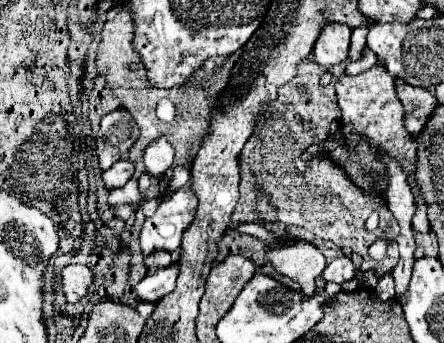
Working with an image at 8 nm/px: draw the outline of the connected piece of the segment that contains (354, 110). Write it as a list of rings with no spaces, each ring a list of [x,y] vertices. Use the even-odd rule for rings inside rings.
[[[375,64],[371,70],[361,72],[357,76],[345,76],[335,82],[337,84],[337,100],[341,108],[341,124],[333,138],[327,138],[319,144],[309,144],[301,160],[311,162],[313,158],[329,158],[333,160],[347,178],[361,188],[363,192],[371,192],[379,200],[385,200],[385,188],[387,188],[387,168],[383,162],[383,154],[397,160],[407,174],[407,178],[413,178],[413,168],[417,160],[417,144],[413,136],[407,134],[403,128],[403,106],[399,104],[399,98],[395,94],[393,76],[379,64]]]

